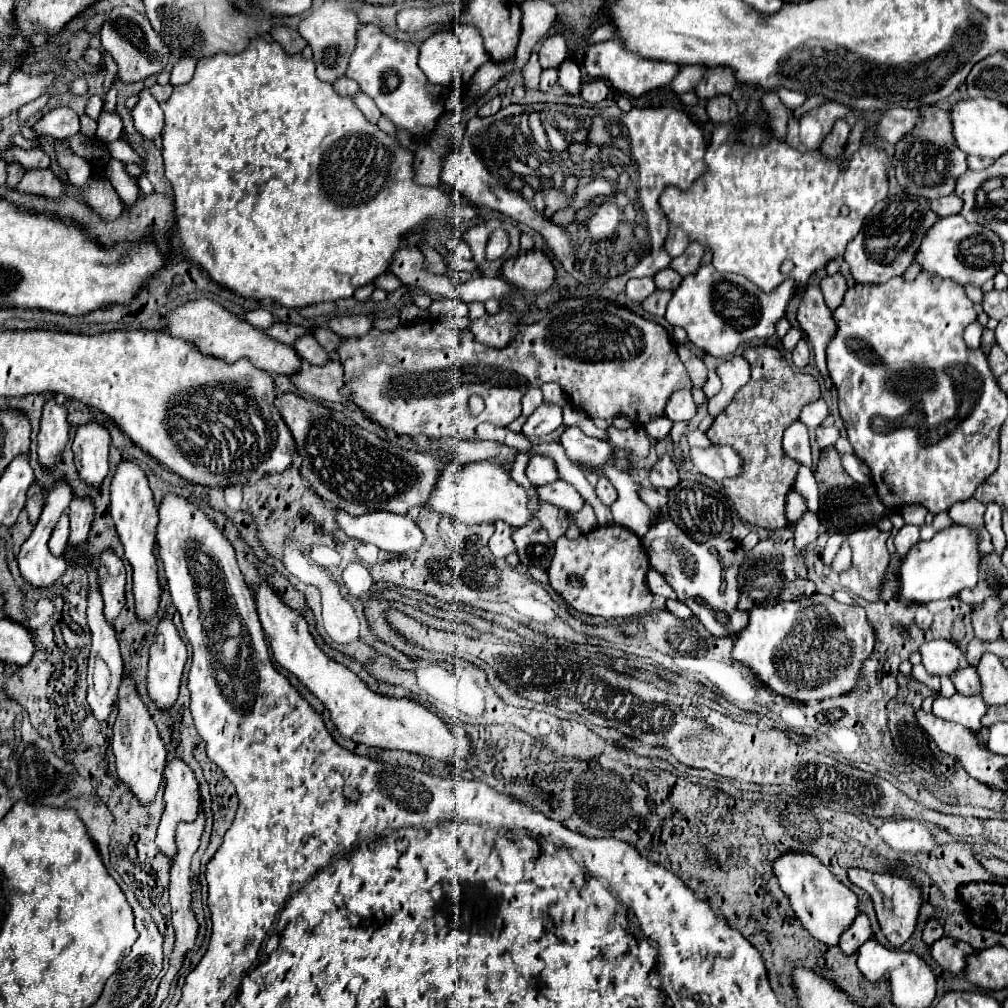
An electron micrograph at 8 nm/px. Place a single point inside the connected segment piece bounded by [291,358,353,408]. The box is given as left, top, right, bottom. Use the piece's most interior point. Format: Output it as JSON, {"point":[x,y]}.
{"point":[322,382]}

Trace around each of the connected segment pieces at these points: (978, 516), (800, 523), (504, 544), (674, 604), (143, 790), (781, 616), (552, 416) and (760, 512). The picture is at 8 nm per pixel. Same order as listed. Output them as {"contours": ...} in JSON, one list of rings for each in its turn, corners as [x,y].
{"contours":[[[[969,498],[969,500],[953,506],[947,514],[953,520],[953,524],[967,526],[971,532],[977,534],[977,546],[981,552],[993,552],[991,534],[987,532],[985,518],[983,518],[985,516],[985,504],[977,502],[975,498]]],[[[805,512],[795,524],[793,524],[793,532],[795,532],[795,546],[799,550],[807,548],[815,538],[817,538],[817,530],[819,530],[819,518],[811,512]]],[[[495,522],[495,534],[489,540],[489,548],[497,558],[505,558],[507,554],[515,552],[515,544],[511,540],[511,528],[505,522]]],[[[667,600],[667,610],[673,612],[677,618],[683,618],[683,620],[693,618],[693,612],[681,600]]],[[[123,678],[123,684],[119,688],[119,714],[113,726],[113,734],[115,734],[113,752],[117,760],[117,774],[135,794],[135,798],[139,798],[145,806],[149,806],[155,800],[157,790],[163,782],[163,770],[167,766],[167,750],[151,720],[147,706],[137,696],[131,678]]],[[[811,594],[799,600],[785,600],[771,608],[755,606],[749,610],[749,624],[737,634],[731,656],[747,664],[757,678],[781,696],[795,700],[821,700],[841,696],[853,690],[865,658],[873,652],[875,630],[859,604],[841,604],[831,596]]],[[[543,402],[523,424],[523,434],[529,440],[537,440],[541,436],[551,434],[553,430],[557,430],[563,424],[563,412],[561,406],[557,404],[547,404]]],[[[751,346],[743,350],[743,358],[751,364],[751,380],[737,390],[731,404],[709,426],[713,444],[727,444],[743,458],[743,474],[723,480],[739,518],[765,530],[787,526],[785,500],[795,484],[799,462],[791,460],[783,448],[783,430],[799,418],[805,404],[819,398],[819,382],[805,372],[795,372],[783,354],[773,346]]]]}

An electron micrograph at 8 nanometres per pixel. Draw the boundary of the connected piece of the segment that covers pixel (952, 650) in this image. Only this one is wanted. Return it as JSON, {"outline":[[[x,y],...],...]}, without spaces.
{"outline":[[[929,640],[925,644],[921,644],[919,648],[921,658],[923,658],[923,666],[927,668],[927,672],[937,674],[937,676],[951,676],[953,670],[957,670],[959,666],[959,648],[951,642],[951,640]]]}

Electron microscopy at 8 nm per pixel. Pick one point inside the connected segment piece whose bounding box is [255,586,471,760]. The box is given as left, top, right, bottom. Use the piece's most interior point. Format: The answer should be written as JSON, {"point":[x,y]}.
{"point":[368,718]}

